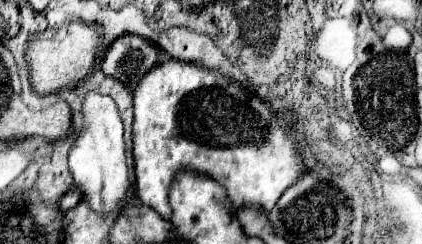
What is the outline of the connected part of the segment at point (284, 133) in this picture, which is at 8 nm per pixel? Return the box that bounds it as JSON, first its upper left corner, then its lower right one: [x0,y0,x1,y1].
[134,60,306,222]

